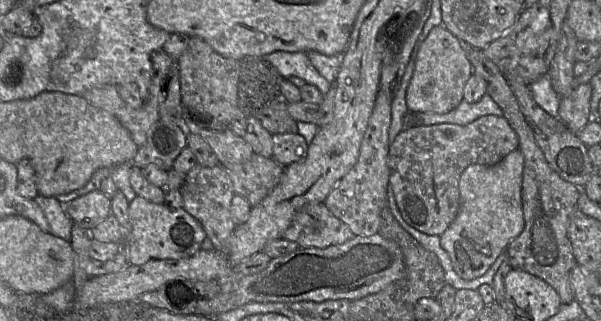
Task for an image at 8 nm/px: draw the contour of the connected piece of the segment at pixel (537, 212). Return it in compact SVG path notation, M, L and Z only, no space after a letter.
M460 41L473 67L473 74L487 82L487 94L497 103L519 141L519 150L524 156L521 188L524 229L506 248L507 260L513 269L522 270L547 282L559 295L561 303L574 299L570 282L572 269L576 265L568 238L568 223L571 214L578 208L581 189L562 179L548 164L542 150L535 141L530 125L525 120L506 76L498 66L488 59L480 49Z

